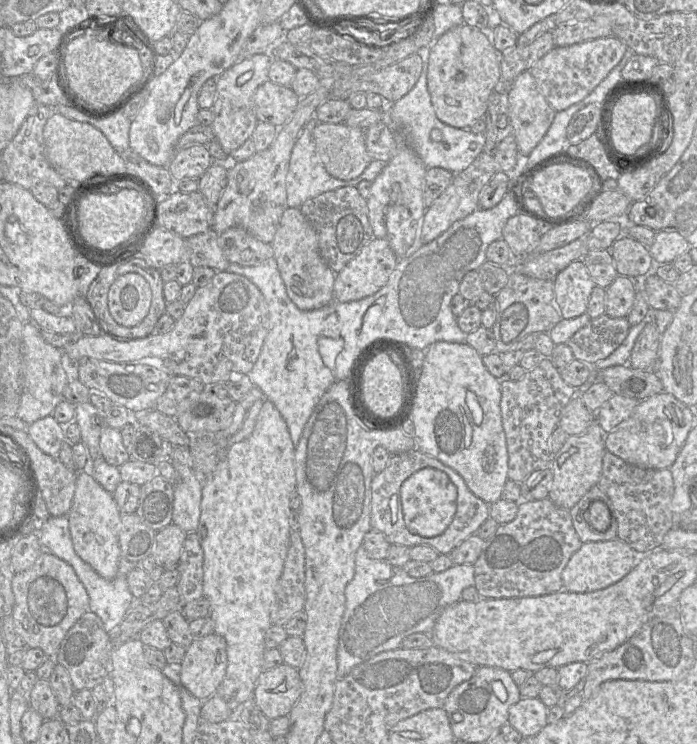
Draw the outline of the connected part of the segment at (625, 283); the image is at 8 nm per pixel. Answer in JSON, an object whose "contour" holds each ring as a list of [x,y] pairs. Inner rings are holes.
{"contour":[[[618,275],[606,288],[606,311],[610,317],[627,317],[637,293],[637,281]]]}

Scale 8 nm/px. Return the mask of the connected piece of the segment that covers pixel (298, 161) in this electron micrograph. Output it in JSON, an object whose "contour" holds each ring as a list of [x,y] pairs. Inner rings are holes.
{"contour":[[[314,118],[305,126],[303,131],[297,138],[291,152],[288,173],[286,175],[286,201],[290,208],[300,208],[300,206],[308,199],[314,198],[322,193],[332,191],[345,186],[355,186],[362,181],[373,180],[379,175],[387,164],[381,160],[371,160],[361,175],[351,180],[340,180],[331,176],[325,169],[314,143],[312,130],[317,122]]]}

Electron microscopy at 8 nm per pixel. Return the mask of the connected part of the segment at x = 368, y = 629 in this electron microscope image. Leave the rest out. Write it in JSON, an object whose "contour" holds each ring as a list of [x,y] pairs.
{"contour":[[[362,544],[356,551],[355,574],[345,588],[345,612],[339,630],[337,680],[377,654],[401,647],[407,636],[430,632],[441,612],[461,599],[462,591],[475,584],[474,567],[452,565],[442,572],[412,577],[402,567],[368,557]]]}

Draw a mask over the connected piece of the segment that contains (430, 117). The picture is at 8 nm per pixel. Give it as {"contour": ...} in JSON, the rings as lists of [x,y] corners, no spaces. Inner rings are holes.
{"contour":[[[429,48],[418,52],[422,53],[423,60],[421,75],[407,94],[386,106],[386,119],[404,136],[406,144],[413,149],[427,168],[441,167],[455,174],[466,169],[484,150],[485,133],[475,134],[470,128],[456,128],[438,119],[427,86]]]}

